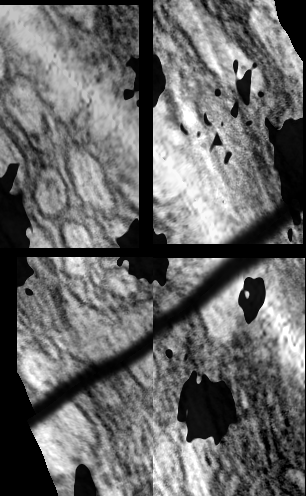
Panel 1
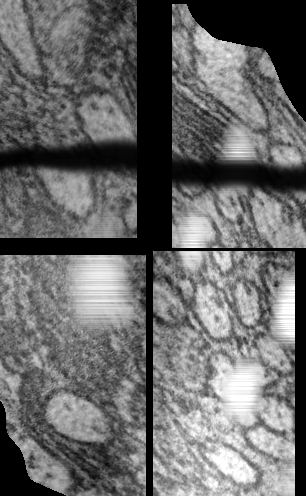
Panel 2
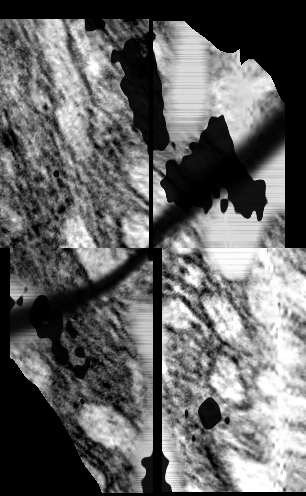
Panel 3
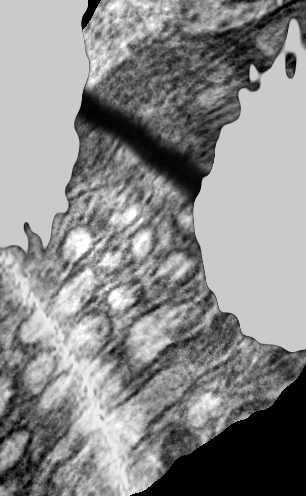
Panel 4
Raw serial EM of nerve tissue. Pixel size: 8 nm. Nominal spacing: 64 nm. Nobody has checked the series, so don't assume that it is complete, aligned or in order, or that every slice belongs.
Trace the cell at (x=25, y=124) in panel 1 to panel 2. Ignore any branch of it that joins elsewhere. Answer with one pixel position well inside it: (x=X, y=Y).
(x=271, y=351)

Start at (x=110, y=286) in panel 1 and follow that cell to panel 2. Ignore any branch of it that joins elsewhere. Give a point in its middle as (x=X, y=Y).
(x=229, y=203)

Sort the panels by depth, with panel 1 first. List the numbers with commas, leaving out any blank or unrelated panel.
1, 3, 4, 2

